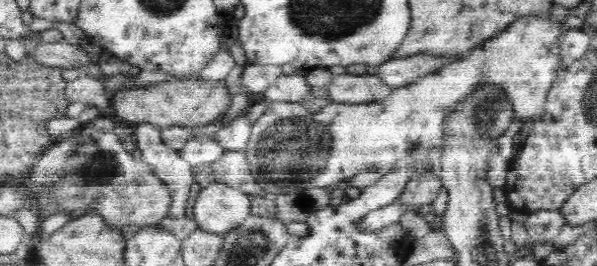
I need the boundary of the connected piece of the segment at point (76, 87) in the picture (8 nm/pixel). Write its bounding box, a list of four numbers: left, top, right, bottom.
[66,72,110,113]

